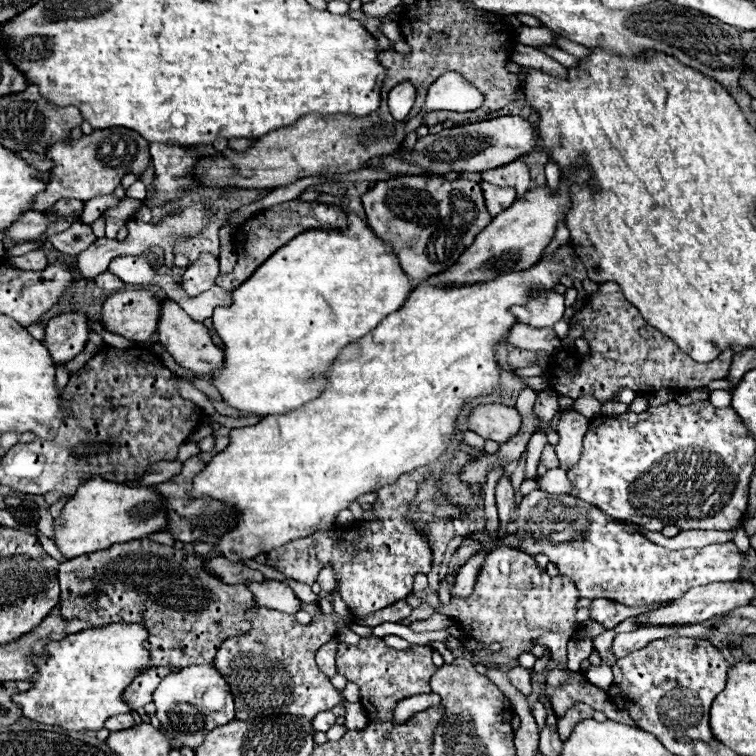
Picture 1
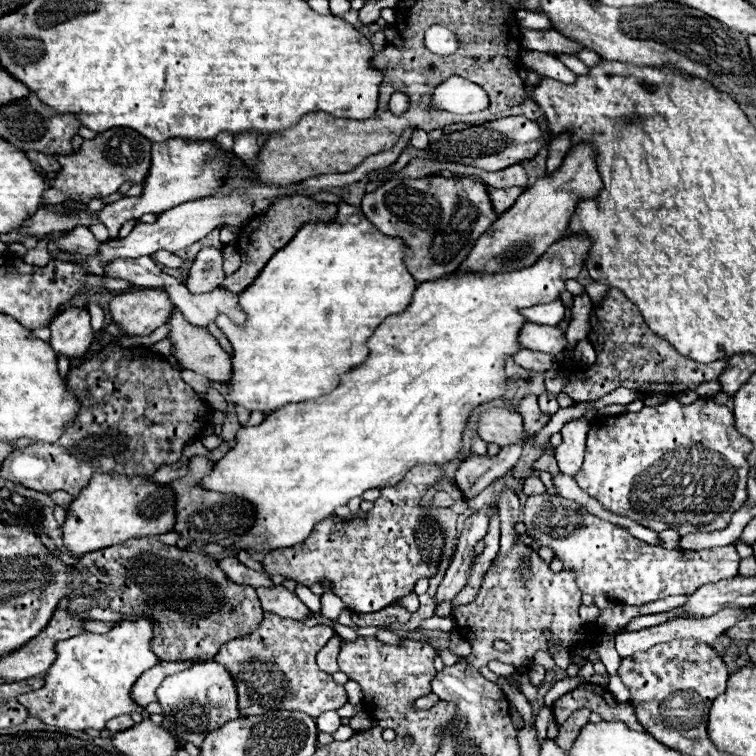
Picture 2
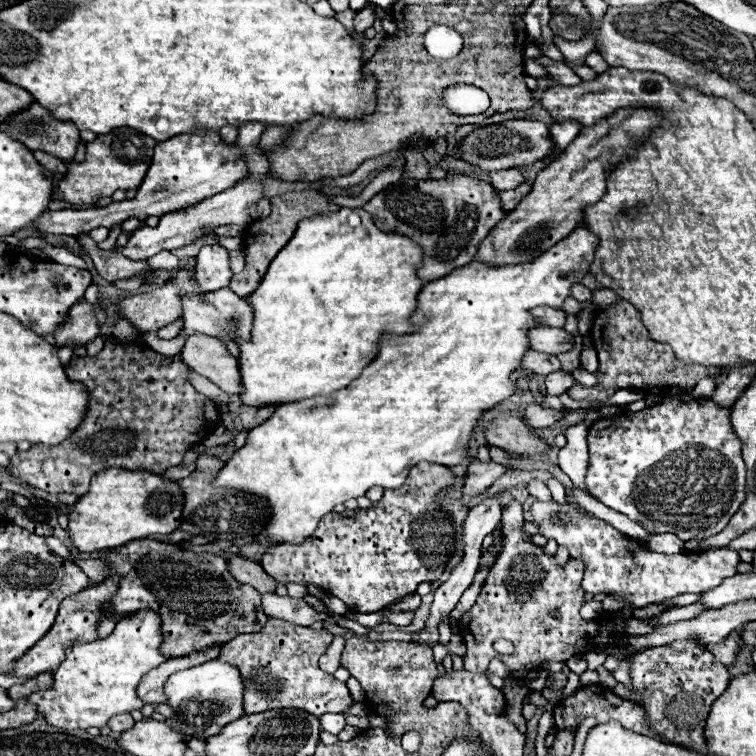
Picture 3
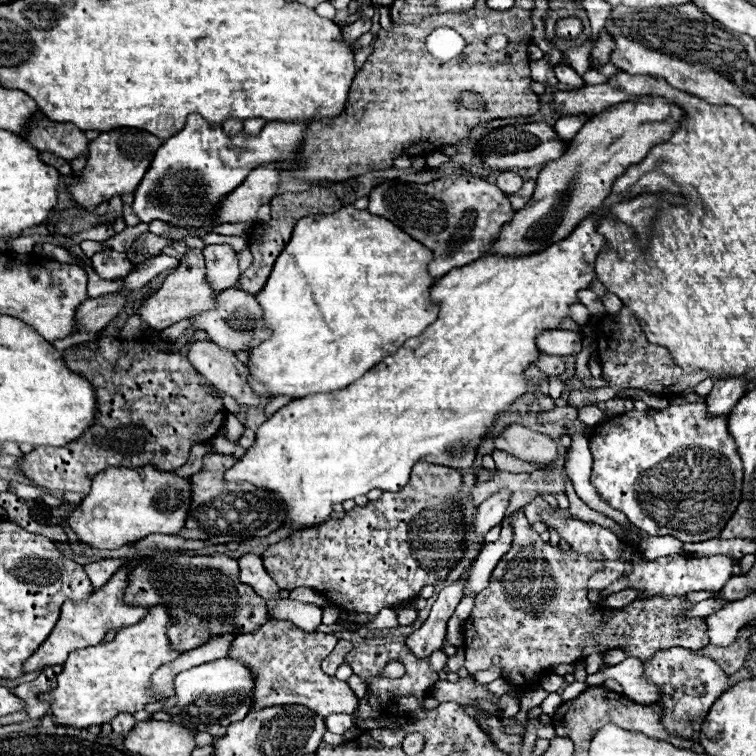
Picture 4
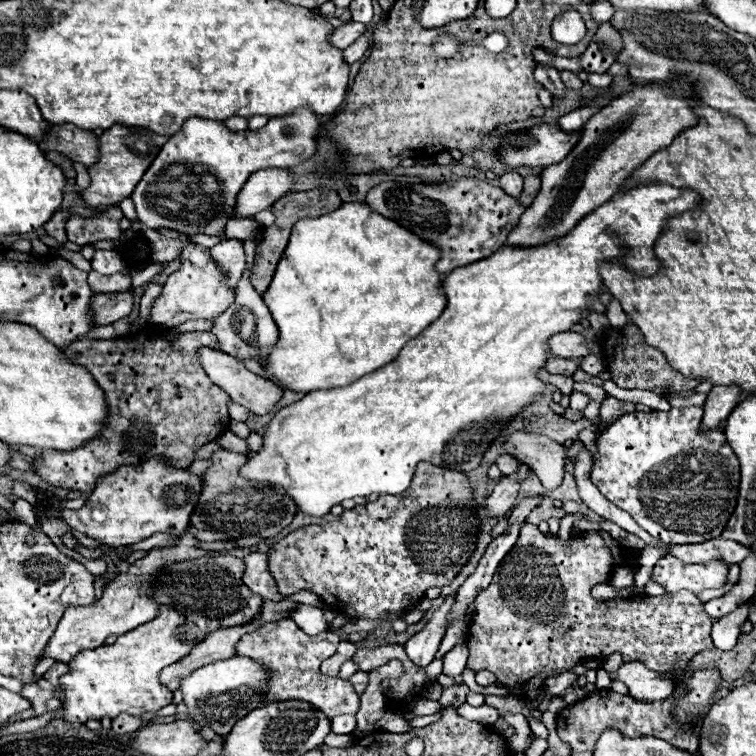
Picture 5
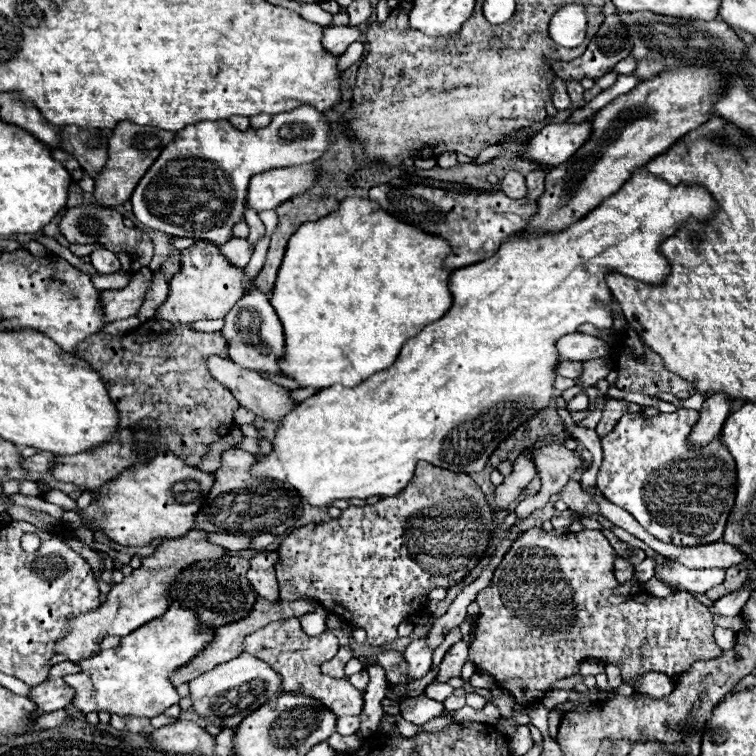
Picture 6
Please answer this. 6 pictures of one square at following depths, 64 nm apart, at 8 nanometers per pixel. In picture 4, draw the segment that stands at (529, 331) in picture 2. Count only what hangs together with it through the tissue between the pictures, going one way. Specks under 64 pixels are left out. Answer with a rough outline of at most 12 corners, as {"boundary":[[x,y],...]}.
{"boundary":[[552,330],[538,336],[538,348],[550,356],[582,350],[580,334]]}

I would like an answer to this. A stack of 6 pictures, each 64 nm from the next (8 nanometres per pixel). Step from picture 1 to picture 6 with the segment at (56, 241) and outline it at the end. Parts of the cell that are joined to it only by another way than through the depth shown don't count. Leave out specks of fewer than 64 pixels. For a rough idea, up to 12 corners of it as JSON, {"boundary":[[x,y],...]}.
{"boundary":[[96,248],[92,266],[100,274],[114,274],[120,262],[106,248]]}

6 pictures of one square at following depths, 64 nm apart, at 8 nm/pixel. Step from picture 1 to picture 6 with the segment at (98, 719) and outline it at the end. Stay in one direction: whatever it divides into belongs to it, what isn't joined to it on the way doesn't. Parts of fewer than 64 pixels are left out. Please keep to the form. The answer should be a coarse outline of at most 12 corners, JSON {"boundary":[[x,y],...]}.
{"boundary":[[172,604],[64,676],[80,714],[154,718],[214,630]]}

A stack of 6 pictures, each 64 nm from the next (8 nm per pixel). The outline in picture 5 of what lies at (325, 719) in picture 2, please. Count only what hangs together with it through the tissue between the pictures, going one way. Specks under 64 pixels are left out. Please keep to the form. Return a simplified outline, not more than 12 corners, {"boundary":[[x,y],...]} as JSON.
{"boundary":[[352,714],[332,718],[332,732],[350,734],[356,728]]}

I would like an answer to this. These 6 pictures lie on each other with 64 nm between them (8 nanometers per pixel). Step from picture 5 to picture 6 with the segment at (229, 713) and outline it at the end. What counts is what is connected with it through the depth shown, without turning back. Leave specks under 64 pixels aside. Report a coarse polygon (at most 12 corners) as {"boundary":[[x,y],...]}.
{"boundary":[[244,652],[188,684],[222,728],[282,692],[280,674]]}

